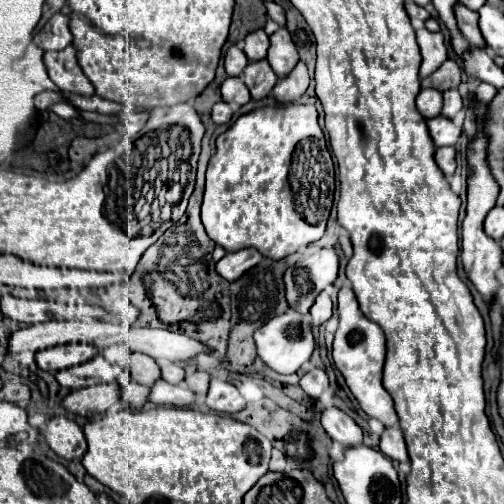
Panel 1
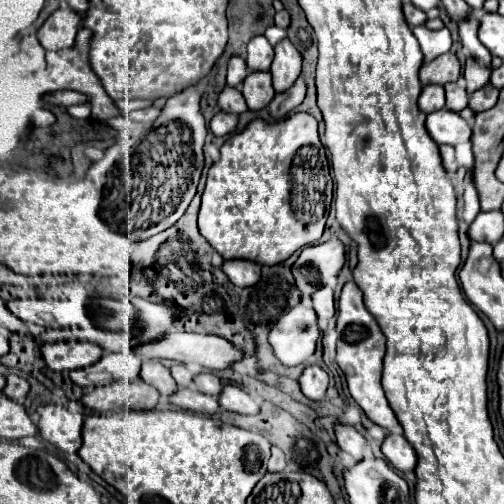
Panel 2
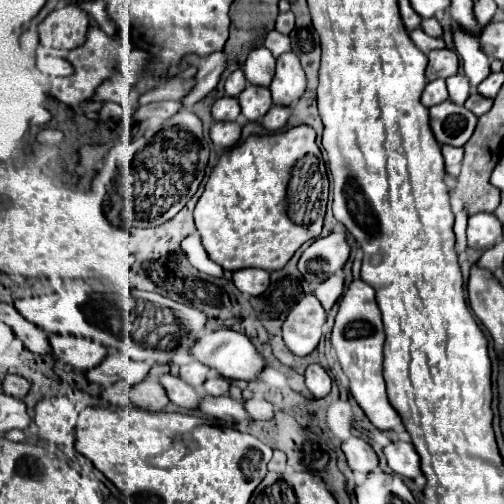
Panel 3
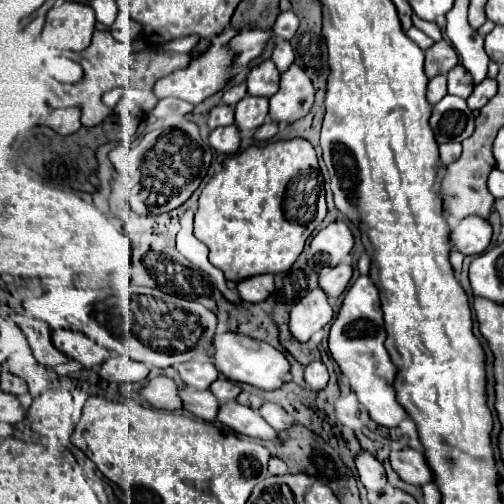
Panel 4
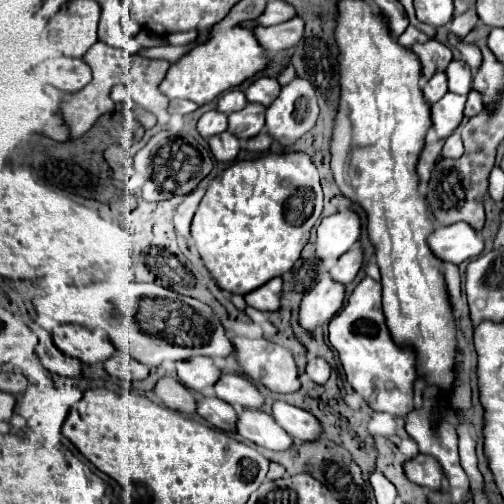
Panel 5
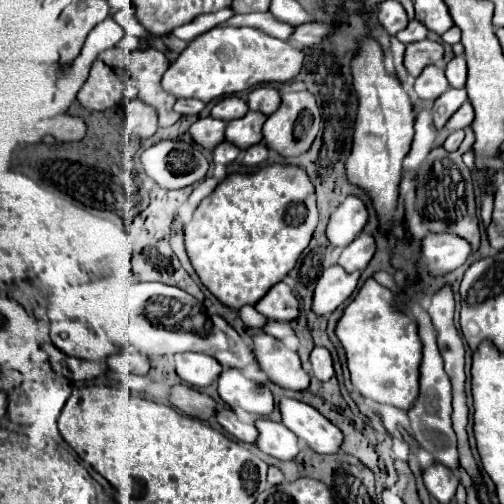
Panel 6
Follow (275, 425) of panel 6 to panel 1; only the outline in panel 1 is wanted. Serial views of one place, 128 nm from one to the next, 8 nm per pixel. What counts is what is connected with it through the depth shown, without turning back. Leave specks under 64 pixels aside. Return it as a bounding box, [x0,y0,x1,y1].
[150,380,196,406]

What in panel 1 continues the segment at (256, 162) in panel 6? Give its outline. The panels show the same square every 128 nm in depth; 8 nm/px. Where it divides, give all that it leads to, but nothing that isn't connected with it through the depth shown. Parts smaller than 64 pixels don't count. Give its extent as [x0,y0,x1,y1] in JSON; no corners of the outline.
[272,62,308,104]

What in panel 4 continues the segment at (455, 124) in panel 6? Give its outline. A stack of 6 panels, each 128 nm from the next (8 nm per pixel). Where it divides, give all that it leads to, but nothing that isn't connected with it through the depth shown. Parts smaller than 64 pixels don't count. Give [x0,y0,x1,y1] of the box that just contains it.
[468,78,498,110]

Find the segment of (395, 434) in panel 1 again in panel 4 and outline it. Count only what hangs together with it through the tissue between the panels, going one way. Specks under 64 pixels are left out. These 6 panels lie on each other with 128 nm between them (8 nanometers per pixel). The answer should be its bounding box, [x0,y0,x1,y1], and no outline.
[390,448,434,486]

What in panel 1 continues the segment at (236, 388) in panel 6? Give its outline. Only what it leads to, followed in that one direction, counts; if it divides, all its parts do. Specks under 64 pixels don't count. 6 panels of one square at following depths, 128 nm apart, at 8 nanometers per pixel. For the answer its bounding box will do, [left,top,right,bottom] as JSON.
[186,370,210,394]

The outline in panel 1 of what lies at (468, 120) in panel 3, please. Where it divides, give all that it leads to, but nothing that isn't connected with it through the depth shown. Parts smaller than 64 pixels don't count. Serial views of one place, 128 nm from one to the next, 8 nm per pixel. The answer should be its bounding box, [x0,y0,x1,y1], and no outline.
[428,116,462,146]

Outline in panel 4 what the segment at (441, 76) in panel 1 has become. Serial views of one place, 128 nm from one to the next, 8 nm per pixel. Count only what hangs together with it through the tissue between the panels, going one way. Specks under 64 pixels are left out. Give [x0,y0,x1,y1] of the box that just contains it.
[424,40,458,78]

